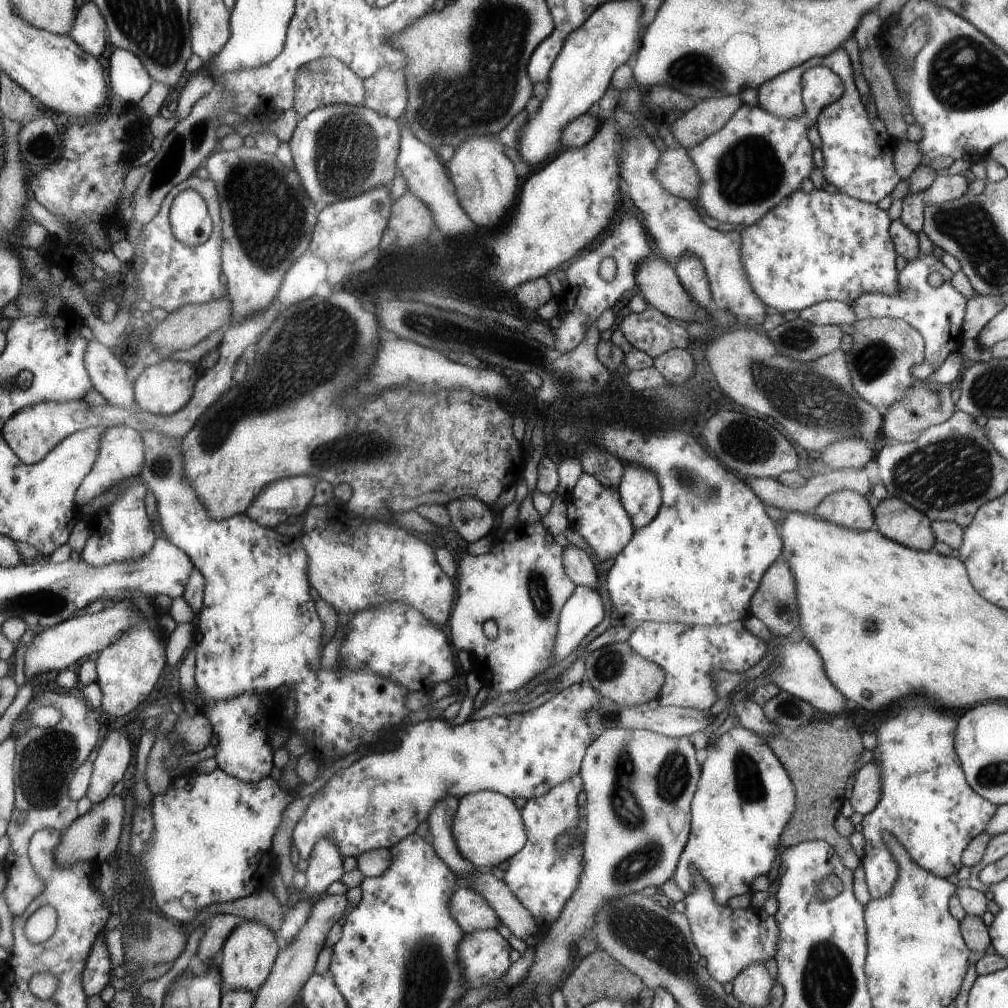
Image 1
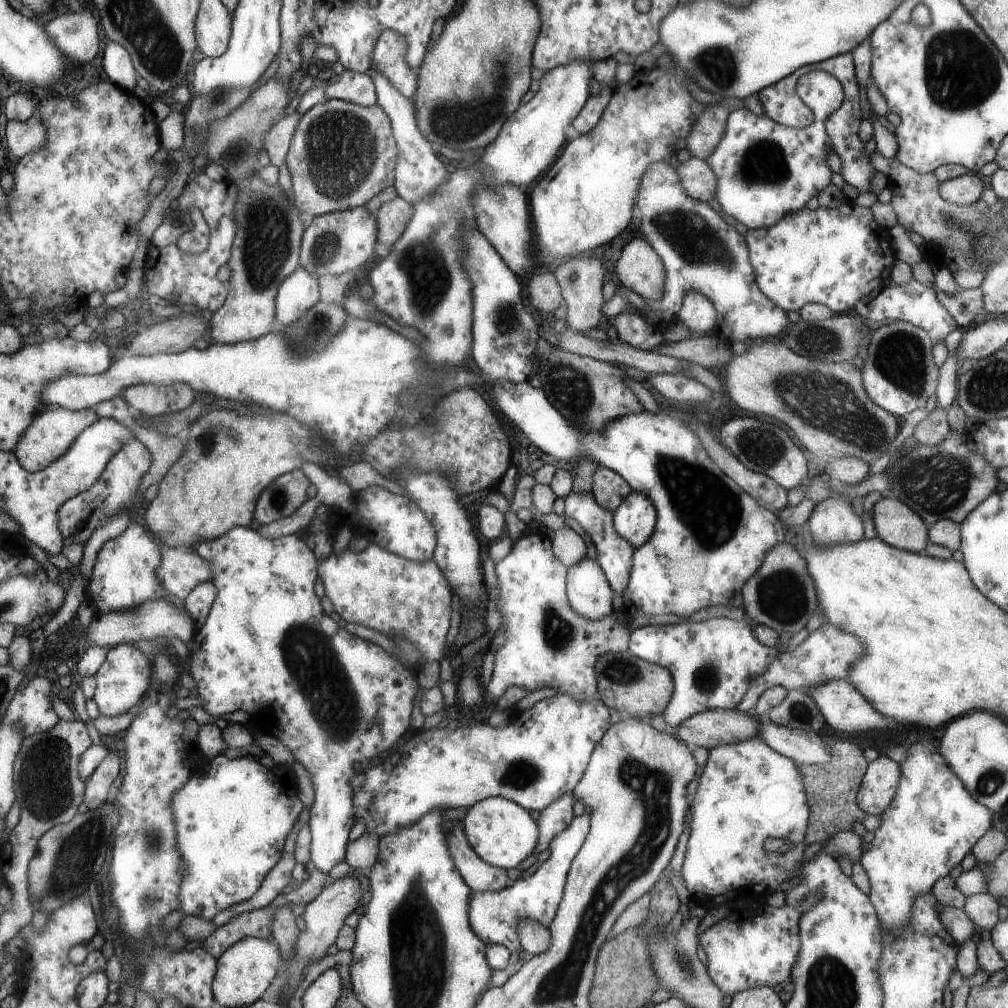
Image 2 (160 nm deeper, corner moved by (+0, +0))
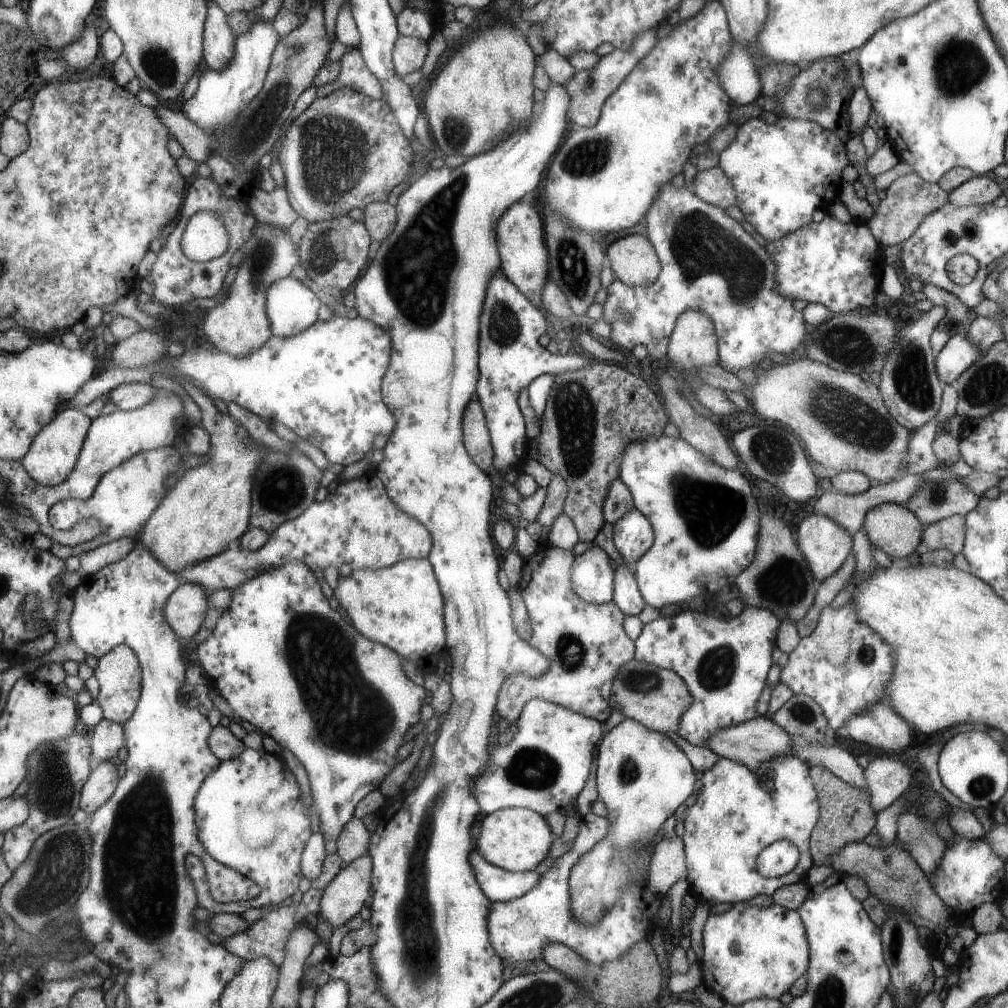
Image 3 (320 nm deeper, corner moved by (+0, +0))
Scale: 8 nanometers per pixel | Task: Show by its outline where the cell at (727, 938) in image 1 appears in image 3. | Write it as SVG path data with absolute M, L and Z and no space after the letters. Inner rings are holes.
M733 903L721 913L709 910L701 946L701 984L735 1007L753 999L778 999L808 970L810 952L803 919L798 910L775 903L762 907Z

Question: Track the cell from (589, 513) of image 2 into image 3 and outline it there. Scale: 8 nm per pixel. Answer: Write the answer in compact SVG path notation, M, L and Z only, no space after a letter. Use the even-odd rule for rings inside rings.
M626 565L617 568L613 585L613 602L627 616L639 614L645 606L644 598L636 585L636 579L633 573L627 570Z

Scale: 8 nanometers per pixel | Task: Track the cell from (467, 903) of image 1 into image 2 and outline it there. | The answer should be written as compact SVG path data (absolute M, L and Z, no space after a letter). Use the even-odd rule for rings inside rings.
M588 814L574 815L567 828L551 839L550 854L541 862L535 873L518 878L505 889L473 892L468 904L468 923L484 943L503 945L507 950L513 951L513 954L517 954L522 950L519 935L516 933L521 919L529 919L548 928L556 916L556 910L560 908L560 900L564 894L564 885L567 884L567 874L573 857L579 852L590 828L591 819Z

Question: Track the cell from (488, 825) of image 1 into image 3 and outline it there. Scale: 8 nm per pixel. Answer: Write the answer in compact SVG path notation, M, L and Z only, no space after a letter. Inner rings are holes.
M509 807L497 809L481 818L481 830L474 850L490 865L512 873L522 873L534 870L535 866L547 856L553 841L549 826L540 814L529 809Z

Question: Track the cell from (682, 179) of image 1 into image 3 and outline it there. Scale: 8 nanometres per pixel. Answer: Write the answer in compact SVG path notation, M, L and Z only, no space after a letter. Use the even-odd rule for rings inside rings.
M718 165L704 171L697 171L693 183L689 186L701 200L721 209L728 209L736 204L736 191L728 175Z

